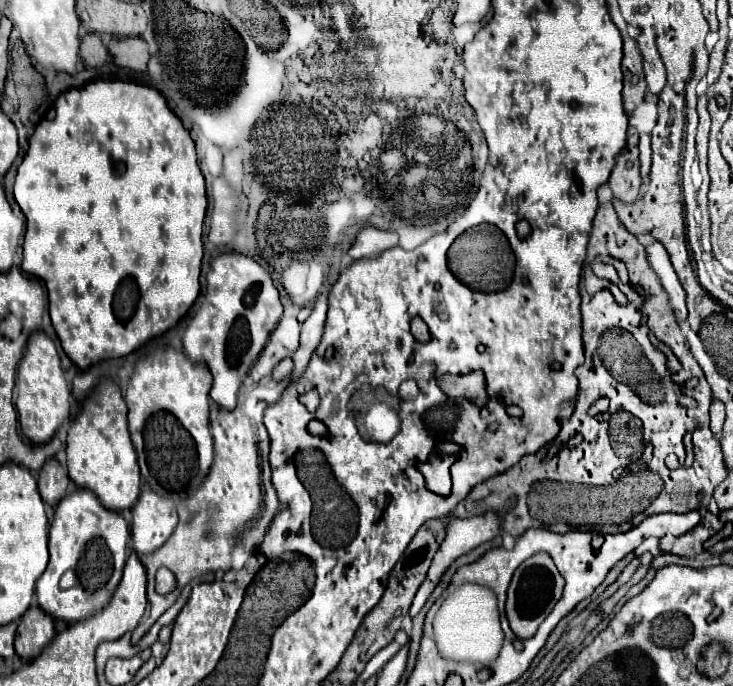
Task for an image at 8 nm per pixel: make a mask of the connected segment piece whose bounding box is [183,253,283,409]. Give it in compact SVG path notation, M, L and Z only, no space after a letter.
M221 253L211 261L207 293L199 311L185 329L183 347L189 359L201 359L209 367L213 375L211 399L217 405L225 409L235 407L237 391L265 347L281 313L283 305L279 301L279 291L269 273L257 261L243 253Z

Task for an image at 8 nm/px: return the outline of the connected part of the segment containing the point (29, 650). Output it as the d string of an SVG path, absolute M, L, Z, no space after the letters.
M29 607L19 621L15 635L15 651L23 661L35 659L43 647L53 639L55 625L51 615L47 615L41 607Z

